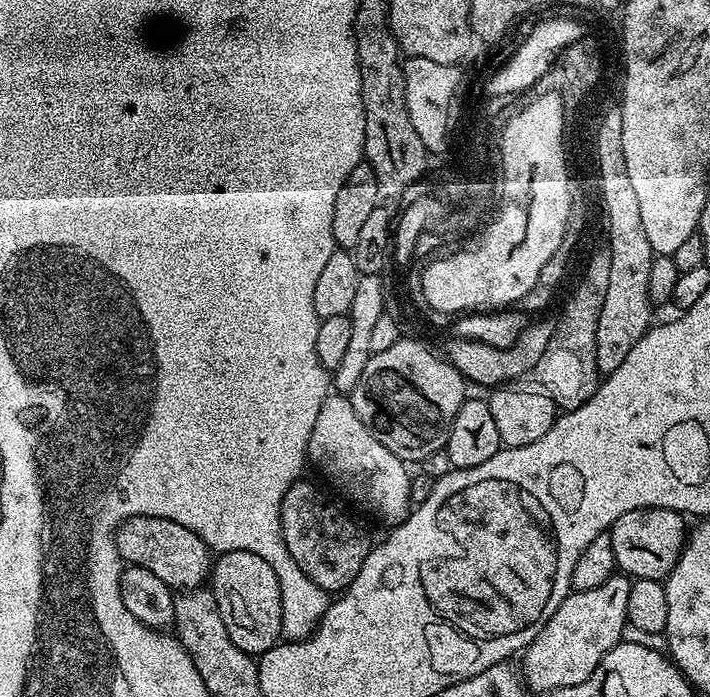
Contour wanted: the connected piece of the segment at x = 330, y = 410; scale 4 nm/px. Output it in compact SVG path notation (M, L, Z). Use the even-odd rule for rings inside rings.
M330 394L318 410L314 430L310 434L307 459L312 460L353 500L372 516L395 526L408 517L413 507L410 498L412 476L405 461L386 450L378 438L358 418L351 399L344 394Z

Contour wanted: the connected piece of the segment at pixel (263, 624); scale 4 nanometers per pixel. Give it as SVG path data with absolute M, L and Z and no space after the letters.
M221 552L221 556L215 557L210 573L210 591L218 602L218 614L222 614L222 622L226 622L226 634L230 634L230 642L234 642L234 646L238 646L238 650L242 650L248 656L259 658L282 640L282 590L278 586L278 574L274 574L274 566L270 566L266 558L258 558L256 552Z

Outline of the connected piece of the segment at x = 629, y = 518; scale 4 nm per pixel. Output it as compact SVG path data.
M639 508L622 514L610 529L617 569L629 578L663 581L674 570L684 549L684 520L681 513L665 508Z

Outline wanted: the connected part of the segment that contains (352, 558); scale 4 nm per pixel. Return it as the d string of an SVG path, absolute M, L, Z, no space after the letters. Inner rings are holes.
M307 478L297 480L290 486L290 490L286 490L280 507L280 525L284 545L286 550L290 550L294 562L302 566L310 582L322 586L322 590L326 590L329 594L343 593L344 589L354 582L358 570L362 570L362 562L366 562L368 557L370 541L367 534L342 509L335 508Z

